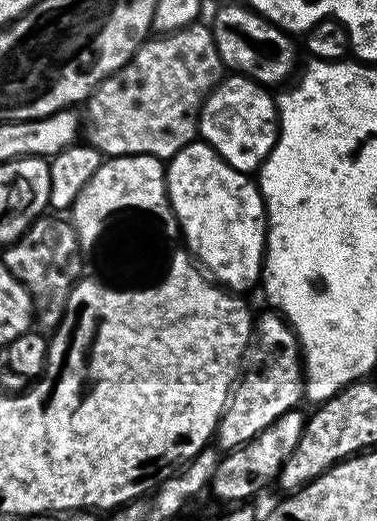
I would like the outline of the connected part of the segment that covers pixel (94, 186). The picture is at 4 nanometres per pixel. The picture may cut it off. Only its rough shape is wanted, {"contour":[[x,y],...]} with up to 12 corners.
{"contour":[[151,154],[108,157],[69,211],[95,244],[115,206],[172,221],[167,171]]}

